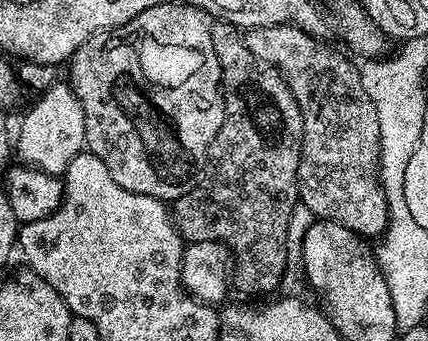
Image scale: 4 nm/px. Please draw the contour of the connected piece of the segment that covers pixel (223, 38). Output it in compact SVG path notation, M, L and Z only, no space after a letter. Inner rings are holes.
M215 21L212 28L212 49L216 51L216 60L220 60L220 72L222 73L222 94L226 98L226 115L224 124L220 124L220 132L216 132L216 140L208 148L206 157L206 169L197 186L192 188L184 196L180 196L172 203L172 217L178 233L187 243L192 242L222 242L232 251L232 282L246 294L258 294L254 296L270 296L282 285L282 277L286 271L288 260L288 248L290 247L290 221L294 218L294 205L299 205L298 197L298 169L300 168L300 156L302 155L302 113L288 88L288 84L282 78L282 73L274 66L269 66L260 56L252 56L252 48L248 48L243 31L230 22Z

